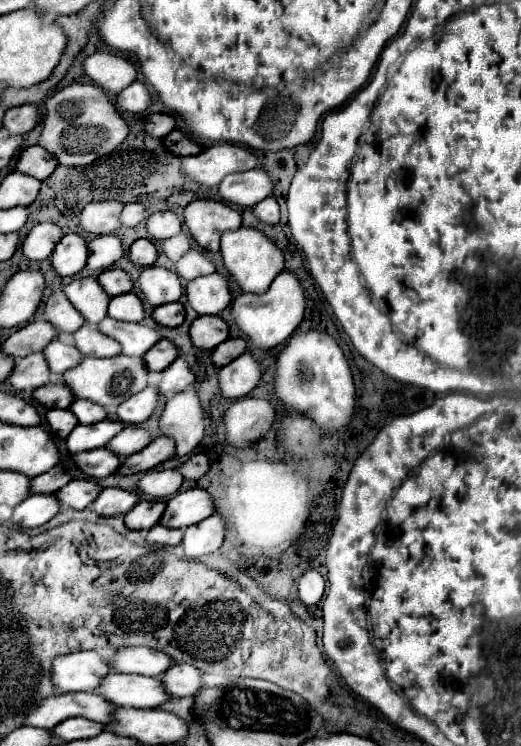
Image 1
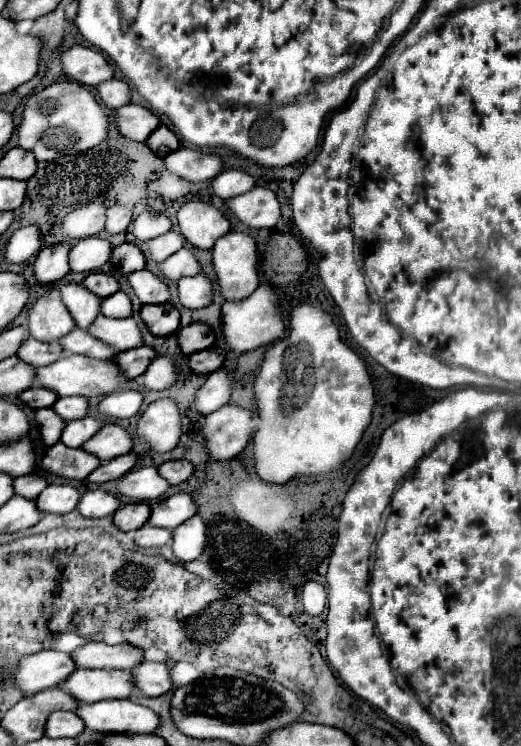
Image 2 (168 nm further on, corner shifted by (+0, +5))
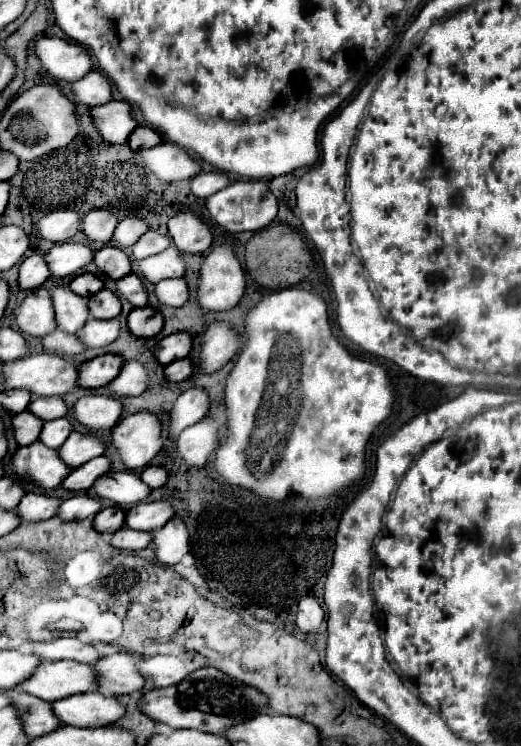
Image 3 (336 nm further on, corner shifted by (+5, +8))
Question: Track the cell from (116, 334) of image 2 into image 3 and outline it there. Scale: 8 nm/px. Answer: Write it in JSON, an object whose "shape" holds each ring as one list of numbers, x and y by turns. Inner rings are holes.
{"shape":[[89,319,79,331,77,337,85,347,105,347,113,343,119,335,119,321,109,319,109,321,97,321]]}

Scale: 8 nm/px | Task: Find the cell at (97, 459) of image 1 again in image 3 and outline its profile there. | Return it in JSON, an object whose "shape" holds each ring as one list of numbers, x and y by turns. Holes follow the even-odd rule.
{"shape":[[39,441,19,447,11,457,11,467,15,475,35,481,41,489,55,489,71,471,63,461,59,461,55,449,49,449]]}

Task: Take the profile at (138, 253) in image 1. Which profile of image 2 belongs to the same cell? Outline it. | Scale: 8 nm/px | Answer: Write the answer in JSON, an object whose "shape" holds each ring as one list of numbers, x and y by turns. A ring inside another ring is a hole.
{"shape":[[124,242,122,246,114,248,114,250,112,250,112,260,114,260,114,264,118,264,118,268,120,268,124,274,142,270,142,268,146,266,144,252,142,252,136,244,132,244,132,242]]}

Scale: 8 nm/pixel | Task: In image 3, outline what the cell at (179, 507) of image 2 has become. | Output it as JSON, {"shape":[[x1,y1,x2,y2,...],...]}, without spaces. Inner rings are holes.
{"shape":[[167,501,155,503,137,503,125,513,125,527,137,531,155,531,155,527,167,523,175,515,173,507]]}

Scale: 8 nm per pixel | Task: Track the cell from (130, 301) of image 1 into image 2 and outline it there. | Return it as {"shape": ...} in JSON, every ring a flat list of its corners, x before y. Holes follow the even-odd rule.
{"shape":[[118,290,116,294,102,300,102,314,108,318,130,318,132,302,122,290]]}

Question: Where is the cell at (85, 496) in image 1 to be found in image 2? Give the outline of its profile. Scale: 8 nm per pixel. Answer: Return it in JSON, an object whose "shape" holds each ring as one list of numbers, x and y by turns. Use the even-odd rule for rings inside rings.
{"shape":[[50,484,40,498,36,498,36,506,44,512,52,514,66,514,72,512,78,506,80,500,80,490,74,488,72,484]]}

